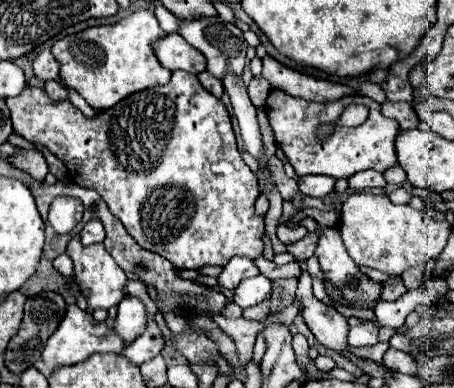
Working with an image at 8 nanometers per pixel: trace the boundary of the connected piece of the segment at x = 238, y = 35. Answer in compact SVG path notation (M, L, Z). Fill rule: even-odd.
M219 16L215 18L197 18L197 20L183 20L179 34L195 48L199 48L203 52L203 56L207 58L207 70L223 80L227 74L239 76L243 74L243 66L245 66L245 52L247 52L247 42L243 38L243 32L235 26L235 24L227 24L223 22Z

